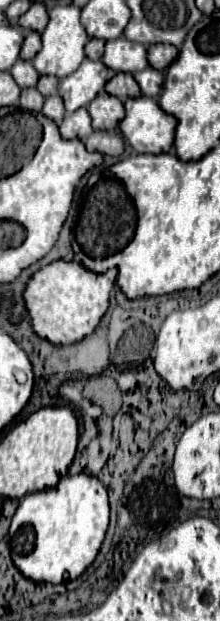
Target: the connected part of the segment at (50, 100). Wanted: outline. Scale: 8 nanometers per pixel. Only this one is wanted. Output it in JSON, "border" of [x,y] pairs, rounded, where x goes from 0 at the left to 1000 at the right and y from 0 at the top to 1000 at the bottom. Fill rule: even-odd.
{"border":[[[218,155],[209,164],[200,164],[200,177],[191,177],[191,180],[200,180],[200,187],[218,187],[218,190],[245,193],[255,200],[273,200],[282,190],[291,190],[291,184],[300,184],[282,158],[273,158],[273,155]]]}

